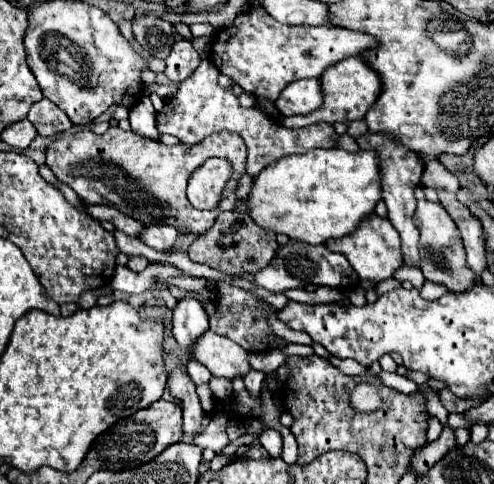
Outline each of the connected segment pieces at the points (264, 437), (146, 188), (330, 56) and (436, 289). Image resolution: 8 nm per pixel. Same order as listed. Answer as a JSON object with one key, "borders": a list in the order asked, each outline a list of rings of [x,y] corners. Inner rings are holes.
{"borders":[[[[264,429],[258,437],[260,445],[270,453],[270,457],[280,457],[282,453],[282,437],[276,429]]],[[[110,125],[104,135],[94,135],[84,129],[56,139],[46,151],[46,165],[88,205],[110,205],[142,225],[172,225],[178,231],[202,235],[214,225],[220,213],[234,211],[238,203],[238,181],[226,185],[226,199],[222,199],[214,211],[198,211],[186,199],[190,175],[210,157],[238,161],[238,181],[246,175],[246,145],[244,139],[232,131],[218,131],[198,145],[164,145],[134,131],[122,131],[118,125]]],[[[262,7],[238,13],[234,23],[214,35],[214,51],[210,61],[220,73],[234,79],[246,93],[276,101],[282,89],[304,77],[320,77],[330,65],[346,57],[362,55],[378,45],[376,37],[344,27],[308,27],[282,25],[270,17]]],[[[426,281],[424,287],[420,289],[420,295],[426,299],[426,301],[432,301],[432,299],[438,299],[442,297],[444,293],[448,293],[448,289],[440,283],[432,283],[432,281]]]]}

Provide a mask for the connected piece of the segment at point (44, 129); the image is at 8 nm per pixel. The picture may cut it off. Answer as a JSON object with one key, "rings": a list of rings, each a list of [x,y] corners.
{"rings":[[[42,99],[38,103],[32,105],[28,119],[34,123],[34,127],[38,129],[38,135],[54,135],[54,133],[62,133],[66,129],[72,127],[70,119],[66,117],[64,111],[60,111],[50,99]]]}

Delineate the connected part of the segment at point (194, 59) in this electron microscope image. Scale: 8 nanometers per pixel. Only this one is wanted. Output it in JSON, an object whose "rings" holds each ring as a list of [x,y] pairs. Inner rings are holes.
{"rings":[[[180,39],[174,43],[170,55],[166,57],[166,77],[172,83],[182,83],[190,77],[200,63],[200,57],[188,39]]]}

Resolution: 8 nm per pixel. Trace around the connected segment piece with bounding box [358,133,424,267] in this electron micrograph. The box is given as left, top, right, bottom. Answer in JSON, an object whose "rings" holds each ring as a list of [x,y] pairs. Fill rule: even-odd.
{"rings":[[[362,135],[358,139],[358,145],[362,149],[374,149],[382,163],[380,163],[380,171],[382,171],[382,191],[384,191],[384,203],[388,207],[388,221],[394,225],[394,229],[400,233],[402,239],[402,255],[404,255],[404,265],[410,267],[420,267],[420,249],[418,249],[418,227],[414,225],[413,215],[417,207],[417,200],[414,197],[416,185],[421,183],[422,171],[424,171],[424,163],[420,161],[420,157],[408,149],[402,147],[402,143],[394,143],[394,139],[390,139],[388,135]]]}

